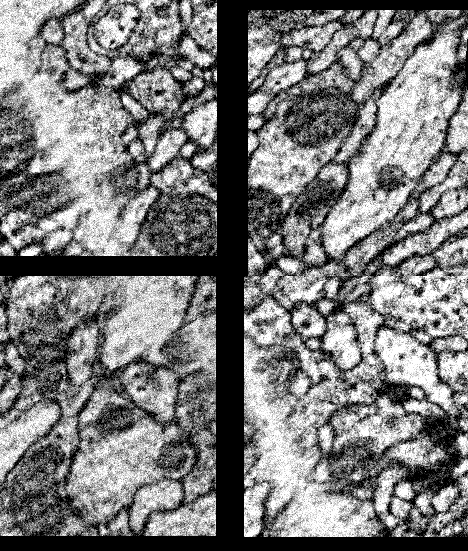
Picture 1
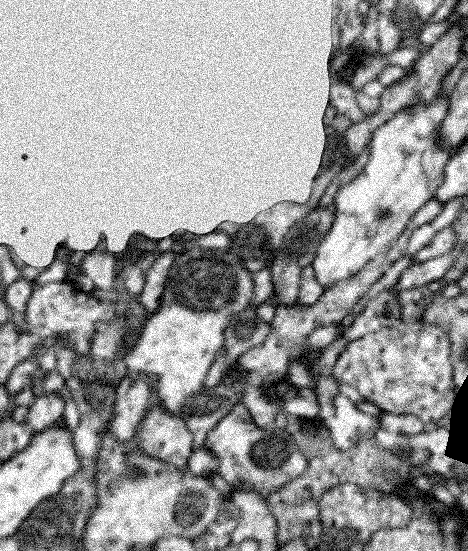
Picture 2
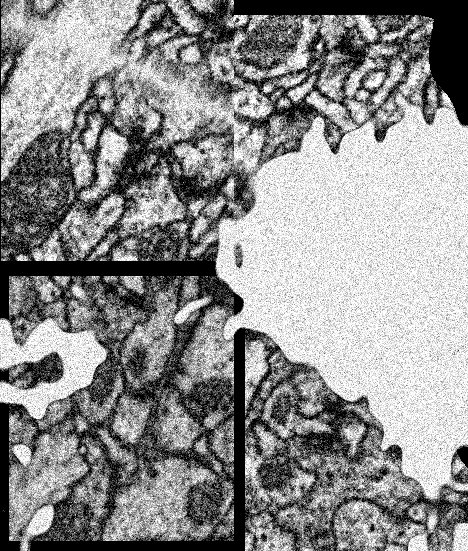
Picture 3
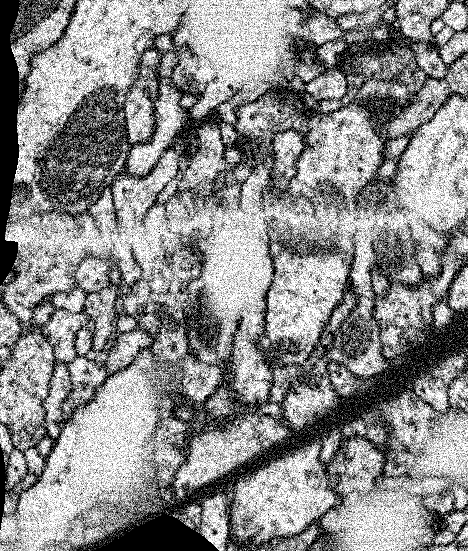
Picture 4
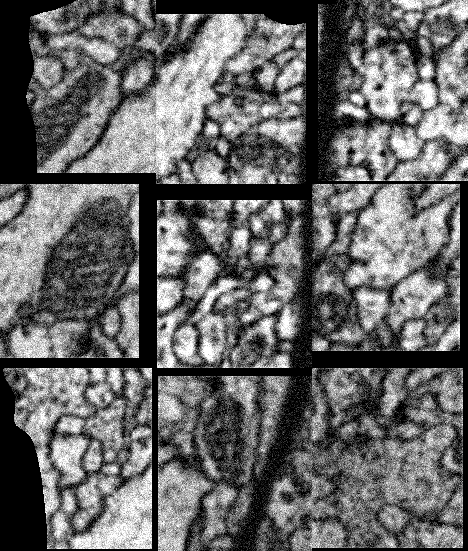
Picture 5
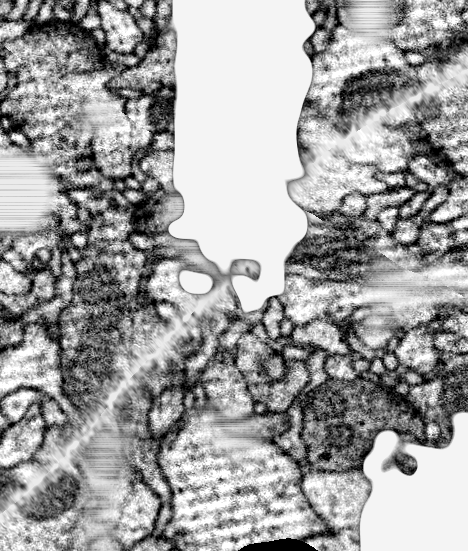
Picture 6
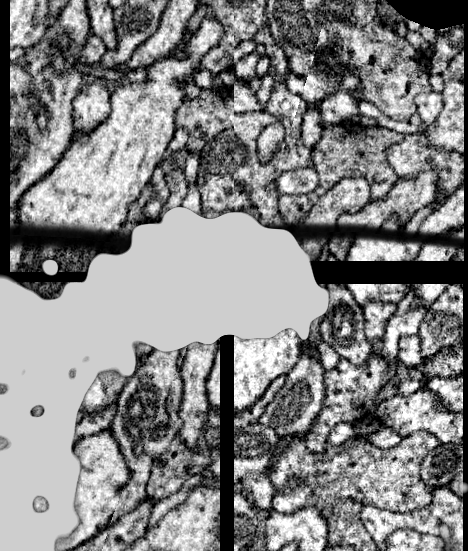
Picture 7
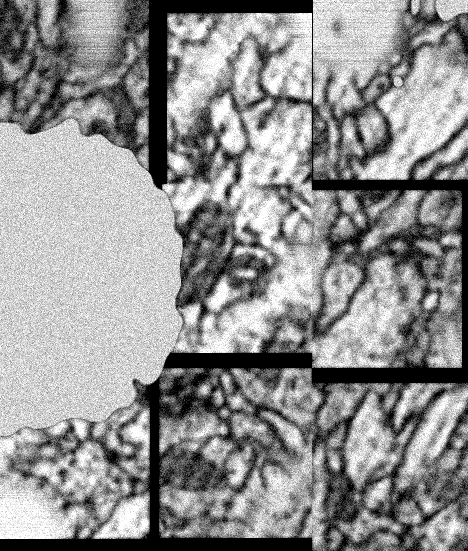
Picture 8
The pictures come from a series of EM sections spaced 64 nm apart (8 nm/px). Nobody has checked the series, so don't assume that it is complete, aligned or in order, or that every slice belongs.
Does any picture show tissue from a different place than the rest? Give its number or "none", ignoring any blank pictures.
6

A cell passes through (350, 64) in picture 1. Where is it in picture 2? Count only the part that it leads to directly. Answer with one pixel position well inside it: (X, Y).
(343, 96)

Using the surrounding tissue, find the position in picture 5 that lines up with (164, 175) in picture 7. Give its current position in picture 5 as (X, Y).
(195, 167)

